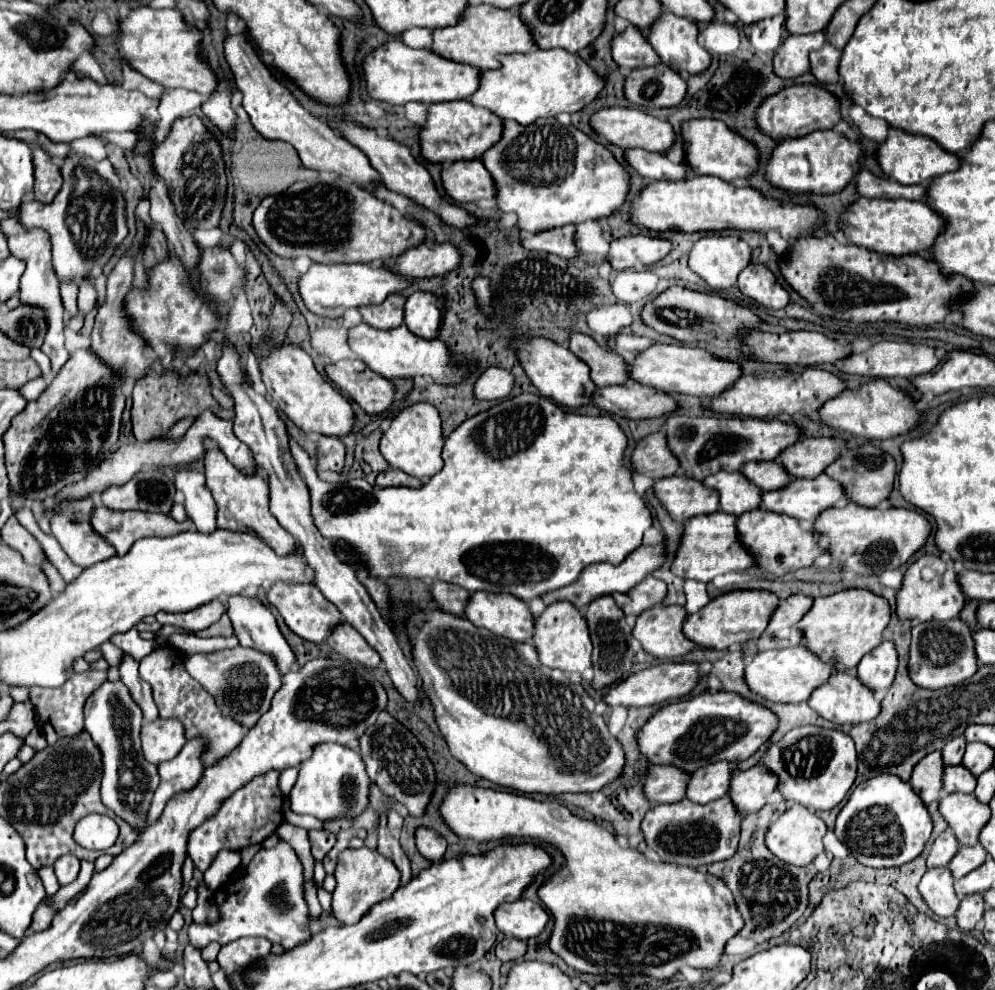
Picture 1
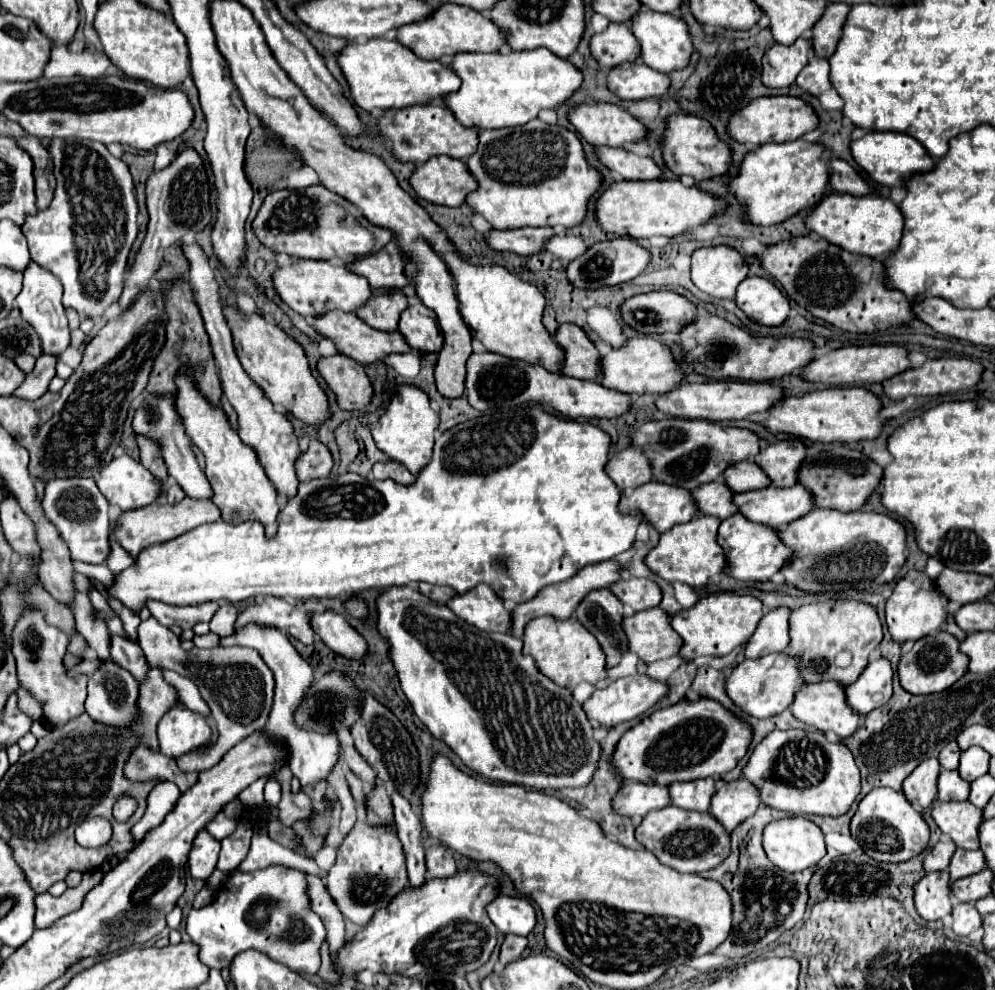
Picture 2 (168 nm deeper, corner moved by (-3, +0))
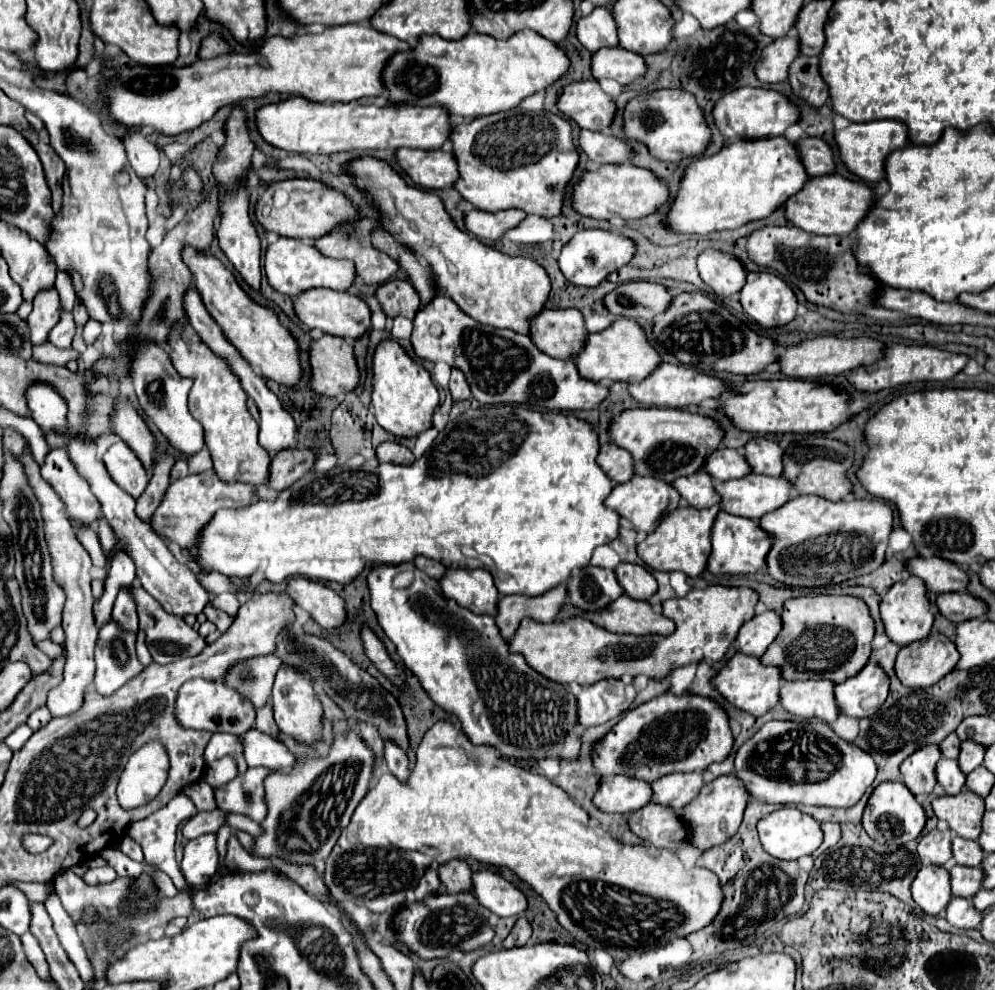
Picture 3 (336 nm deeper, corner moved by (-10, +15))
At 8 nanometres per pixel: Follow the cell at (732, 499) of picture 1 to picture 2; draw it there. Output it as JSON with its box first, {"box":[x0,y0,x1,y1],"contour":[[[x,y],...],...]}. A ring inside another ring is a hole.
{"box":[691,480,737,520],"contour":[[[721,480],[697,486],[695,490],[691,490],[691,496],[701,514],[717,516],[717,518],[725,520],[737,512],[735,504],[731,502],[733,492]]]}

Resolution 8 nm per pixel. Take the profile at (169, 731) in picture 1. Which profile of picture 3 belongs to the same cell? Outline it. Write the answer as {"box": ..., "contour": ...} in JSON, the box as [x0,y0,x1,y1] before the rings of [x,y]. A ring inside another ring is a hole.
{"box":[174,679,256,735],"contour":[[[194,679],[182,685],[182,689],[178,691],[176,705],[174,705],[174,717],[186,729],[240,735],[240,733],[246,733],[254,725],[256,711],[244,697],[238,697],[238,693],[234,693],[234,689],[226,687],[222,681]]]}

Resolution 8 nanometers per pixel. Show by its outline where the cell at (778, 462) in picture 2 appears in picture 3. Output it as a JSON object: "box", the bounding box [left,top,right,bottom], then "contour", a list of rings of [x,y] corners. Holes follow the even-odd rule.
{"box":[744,437,782,477],"contour":[[[754,437],[746,443],[744,455],[752,465],[754,473],[782,477],[782,447],[780,443],[764,437]]]}

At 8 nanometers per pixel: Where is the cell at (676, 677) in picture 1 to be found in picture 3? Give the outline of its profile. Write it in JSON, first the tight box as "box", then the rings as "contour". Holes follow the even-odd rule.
{"box":[578,679,636,727],"contour":[[[602,679],[586,685],[578,695],[578,721],[582,721],[584,727],[606,723],[628,711],[636,695],[636,687],[622,683],[622,679]]]}

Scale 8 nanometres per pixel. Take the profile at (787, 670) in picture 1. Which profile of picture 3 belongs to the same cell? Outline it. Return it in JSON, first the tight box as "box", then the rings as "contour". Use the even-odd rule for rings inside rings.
{"box":[712,653,782,715],"contour":[[[736,653],[726,665],[724,669],[720,669],[716,673],[716,677],[712,679],[714,687],[720,691],[720,695],[724,695],[730,703],[734,703],[738,709],[744,709],[752,715],[764,715],[766,711],[774,709],[780,701],[780,685],[782,685],[782,669],[774,667],[774,665],[764,665],[760,661],[760,657],[754,655],[746,655],[746,653]]]}

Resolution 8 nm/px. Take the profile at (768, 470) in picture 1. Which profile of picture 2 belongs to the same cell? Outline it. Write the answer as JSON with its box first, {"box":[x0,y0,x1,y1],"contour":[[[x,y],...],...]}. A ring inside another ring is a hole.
{"box":[723,460,769,494],"contour":[[[741,460],[739,464],[731,464],[723,472],[723,482],[727,484],[727,488],[731,488],[731,492],[737,494],[769,486],[767,474],[763,474],[761,468],[753,464],[753,460]]]}

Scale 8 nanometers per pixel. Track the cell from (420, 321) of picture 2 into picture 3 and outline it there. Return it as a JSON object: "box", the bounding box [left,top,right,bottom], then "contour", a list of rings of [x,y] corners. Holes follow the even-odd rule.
{"box":[412,297,610,411],"contour":[[[432,297],[422,305],[414,317],[412,347],[420,359],[438,363],[444,361],[450,367],[464,371],[472,389],[472,397],[482,405],[530,405],[540,409],[574,411],[594,409],[608,395],[610,389],[596,381],[586,381],[574,361],[560,361],[542,353],[528,335],[520,335],[508,329],[496,329],[474,321],[462,313],[458,305],[446,297]]]}

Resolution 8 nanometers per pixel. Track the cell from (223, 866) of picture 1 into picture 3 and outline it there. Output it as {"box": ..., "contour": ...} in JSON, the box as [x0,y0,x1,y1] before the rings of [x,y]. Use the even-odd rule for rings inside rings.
{"box":[204,733,248,775],"contour":[[[216,733],[216,735],[212,735],[210,743],[206,745],[204,761],[210,763],[210,761],[220,759],[220,757],[224,757],[224,755],[236,757],[238,773],[240,773],[240,775],[246,773],[248,767],[246,767],[246,761],[244,761],[244,757],[242,757],[242,745],[240,745],[238,737],[226,735],[226,733]]]}

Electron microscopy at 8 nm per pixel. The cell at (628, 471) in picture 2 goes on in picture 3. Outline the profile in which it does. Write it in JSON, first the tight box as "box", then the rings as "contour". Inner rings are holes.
{"box":[598,443,634,485],"contour":[[[608,443],[600,447],[598,465],[610,475],[614,485],[626,483],[634,477],[634,459],[626,449],[620,449],[616,443]]]}

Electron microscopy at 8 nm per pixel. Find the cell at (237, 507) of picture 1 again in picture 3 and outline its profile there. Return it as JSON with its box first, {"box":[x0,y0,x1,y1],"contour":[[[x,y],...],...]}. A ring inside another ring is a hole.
{"box":[170,321,272,487],"contour":[[[186,321],[178,323],[170,333],[170,359],[182,377],[194,379],[188,395],[190,413],[204,427],[204,441],[212,453],[214,471],[224,483],[246,483],[252,487],[268,485],[272,455],[258,441],[258,423],[246,409],[246,393],[230,371],[228,363],[214,355],[208,345],[200,341]]]}

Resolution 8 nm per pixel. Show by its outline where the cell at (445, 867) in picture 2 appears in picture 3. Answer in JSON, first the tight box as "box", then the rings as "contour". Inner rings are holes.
{"box":[438,859,472,893],"contour":[[[452,859],[438,865],[438,875],[446,893],[468,891],[472,885],[472,871],[464,859]]]}

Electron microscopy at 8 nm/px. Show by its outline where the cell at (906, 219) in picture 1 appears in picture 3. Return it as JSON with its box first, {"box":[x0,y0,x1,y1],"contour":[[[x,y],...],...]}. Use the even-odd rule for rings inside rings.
{"box":[786,175,874,237],"contour":[[[842,175],[812,177],[802,191],[786,201],[786,217],[792,225],[814,235],[848,237],[874,207],[874,189],[860,179],[846,179]]]}

